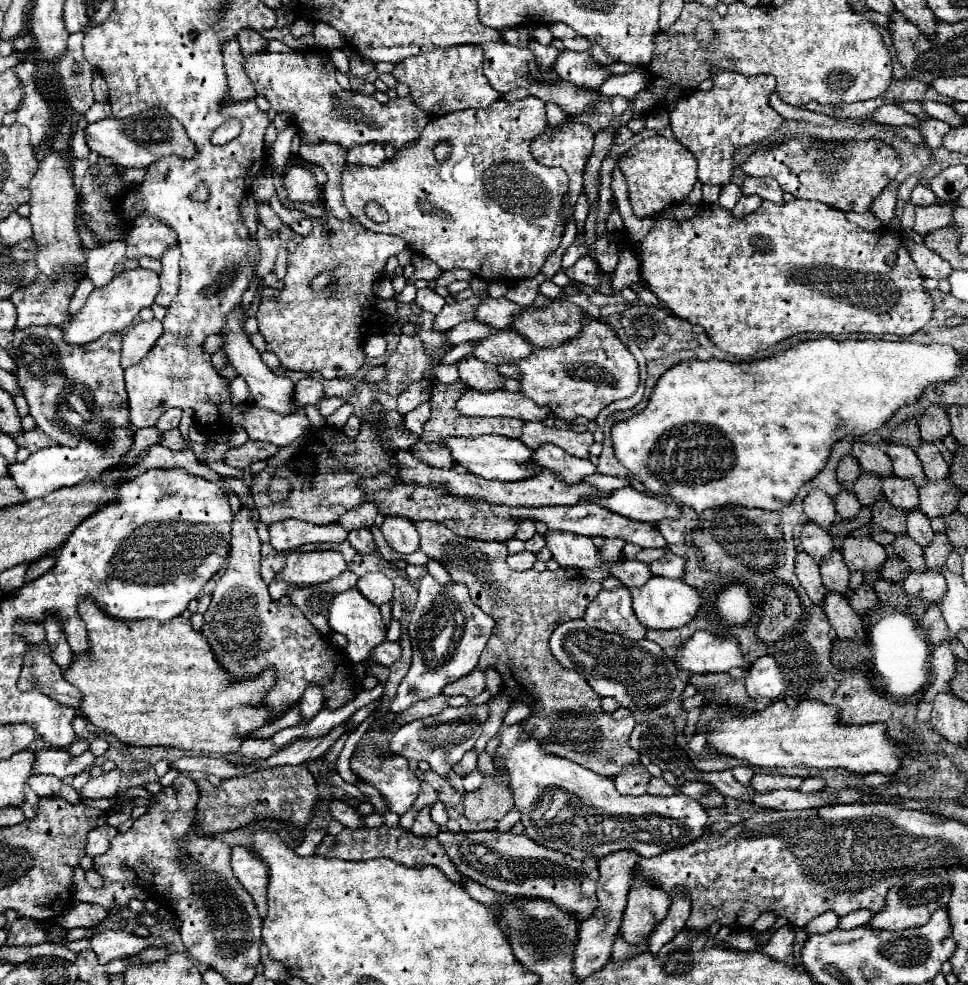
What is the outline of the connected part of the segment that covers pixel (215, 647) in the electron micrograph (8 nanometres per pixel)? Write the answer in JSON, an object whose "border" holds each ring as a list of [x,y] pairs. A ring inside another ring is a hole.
{"border":[[[241,508],[233,518],[231,534],[229,566],[213,590],[209,610],[203,614],[203,634],[221,668],[225,668],[233,680],[245,680],[263,674],[263,670],[275,670],[275,686],[271,686],[265,696],[265,704],[273,714],[269,718],[271,722],[293,710],[311,684],[323,690],[327,710],[339,710],[349,704],[359,692],[353,662],[347,658],[345,650],[319,634],[287,596],[281,600],[269,596],[267,584],[259,574],[261,542],[247,508]]]}

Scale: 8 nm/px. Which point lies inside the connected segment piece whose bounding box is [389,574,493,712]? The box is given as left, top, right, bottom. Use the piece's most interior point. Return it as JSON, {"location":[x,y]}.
{"location":[449,632]}

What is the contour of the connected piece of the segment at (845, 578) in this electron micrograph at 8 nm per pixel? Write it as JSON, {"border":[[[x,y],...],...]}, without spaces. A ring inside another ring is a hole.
{"border":[[[833,548],[829,552],[829,556],[825,556],[819,564],[821,568],[821,578],[825,588],[847,594],[849,590],[849,568],[841,556],[841,552],[837,548]]]}

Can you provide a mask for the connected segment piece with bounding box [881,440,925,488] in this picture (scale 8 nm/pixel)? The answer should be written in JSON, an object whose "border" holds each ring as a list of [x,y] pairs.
{"border":[[[885,440],[885,442],[881,442],[881,448],[891,456],[891,460],[893,460],[893,474],[895,476],[915,480],[917,488],[921,484],[925,484],[925,474],[923,474],[921,462],[919,462],[917,454],[909,446]]]}

